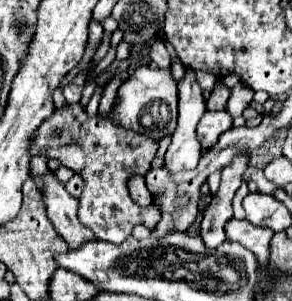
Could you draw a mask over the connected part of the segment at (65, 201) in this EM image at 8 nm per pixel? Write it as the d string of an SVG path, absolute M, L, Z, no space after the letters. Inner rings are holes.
M31 158L31 176L41 176L45 180L43 202L47 206L49 220L67 242L67 246L71 250L77 250L87 242L95 242L93 232L87 226L81 226L77 218L79 198L71 196L53 176L53 172L47 168L47 158Z

